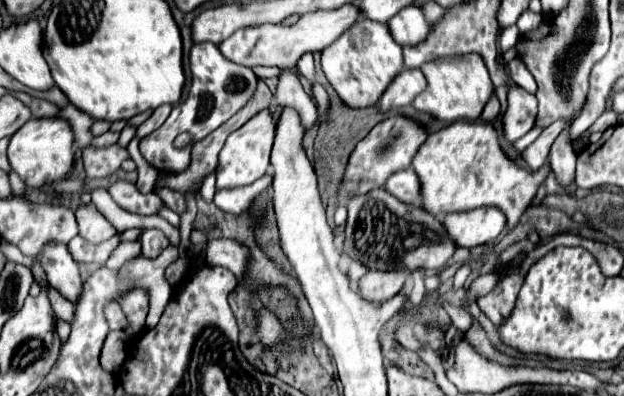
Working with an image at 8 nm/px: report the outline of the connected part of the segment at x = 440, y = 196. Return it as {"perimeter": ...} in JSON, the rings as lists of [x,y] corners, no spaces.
{"perimeter":[[[455,121],[431,133],[419,147],[415,173],[421,179],[421,205],[435,217],[445,217],[455,211],[471,211],[475,207],[501,207],[507,215],[508,231],[519,225],[521,215],[531,205],[539,185],[551,173],[549,157],[537,171],[519,167],[499,147],[497,131],[483,121]]]}

